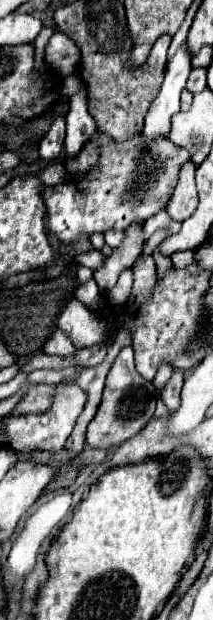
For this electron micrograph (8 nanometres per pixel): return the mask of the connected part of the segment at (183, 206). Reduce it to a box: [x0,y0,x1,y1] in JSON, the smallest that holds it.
[167,162,197,222]

